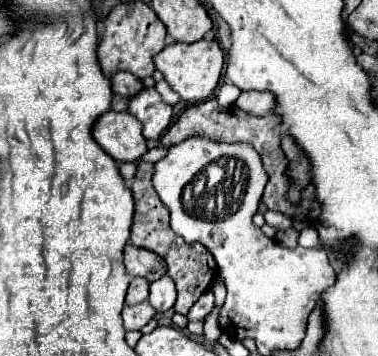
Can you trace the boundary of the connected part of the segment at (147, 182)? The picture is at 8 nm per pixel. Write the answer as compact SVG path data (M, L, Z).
M139 163L135 179L131 183L133 199L135 199L135 215L133 215L133 227L131 227L131 243L137 247L145 247L149 251L155 251L161 255L167 263L167 275L177 283L177 301L173 309L181 315L185 315L191 305L209 289L213 283L213 277L217 275L217 265L213 269L213 255L207 251L201 243L185 243L173 229L169 227L169 211L157 197L153 185L151 185L151 163Z

